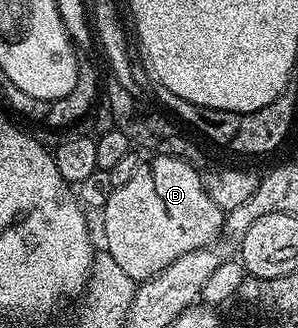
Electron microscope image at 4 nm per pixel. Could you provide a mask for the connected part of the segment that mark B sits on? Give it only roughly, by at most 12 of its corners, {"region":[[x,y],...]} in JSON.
{"region":[[155,154],[101,207],[136,281],[209,247],[224,212],[199,168]]}

